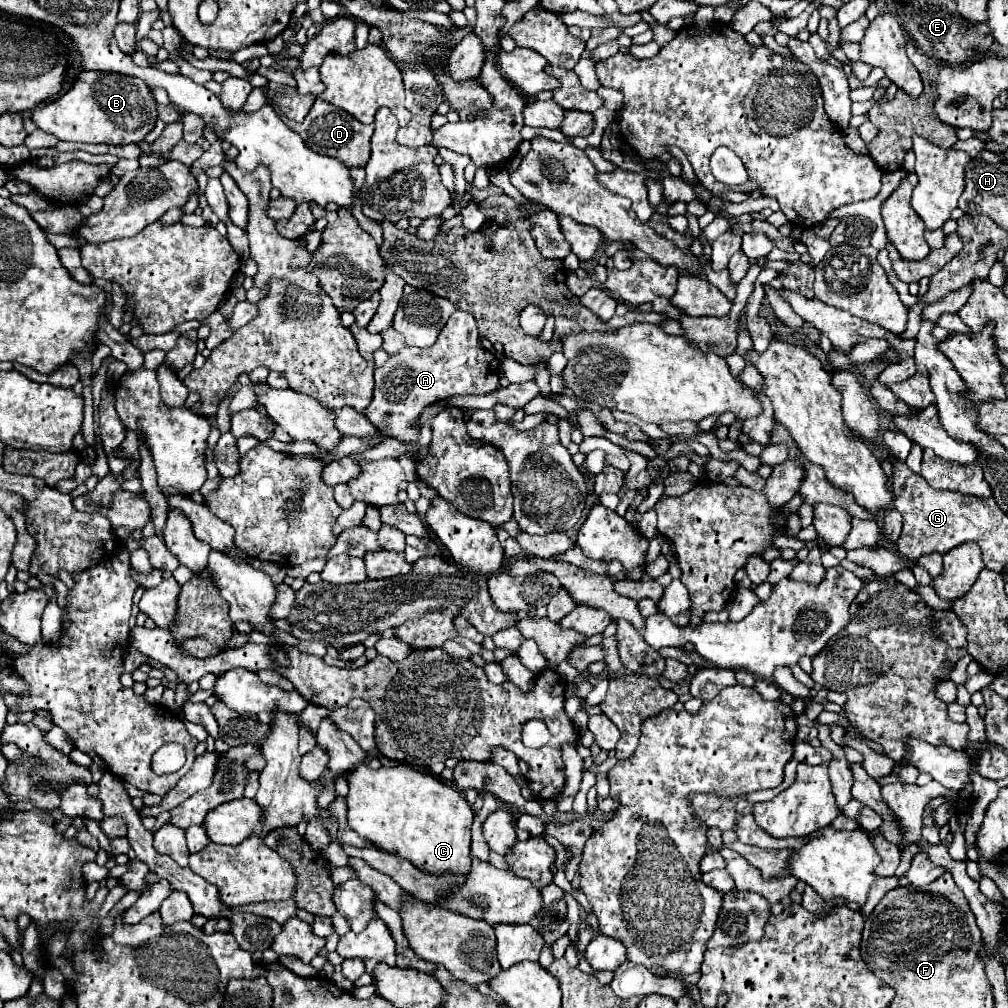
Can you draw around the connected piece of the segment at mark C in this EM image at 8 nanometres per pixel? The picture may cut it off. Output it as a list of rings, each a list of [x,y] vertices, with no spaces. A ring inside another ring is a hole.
[[[367,762],[357,766],[353,772],[347,774],[349,782],[349,794],[347,794],[347,820],[349,828],[355,830],[361,838],[373,842],[377,848],[385,852],[393,852],[409,862],[413,862],[419,870],[431,872],[431,874],[467,874],[471,870],[471,822],[473,822],[473,810],[467,804],[467,800],[457,792],[455,788],[447,786],[433,774],[421,772],[411,768],[409,764],[399,764],[379,770],[373,770]]]

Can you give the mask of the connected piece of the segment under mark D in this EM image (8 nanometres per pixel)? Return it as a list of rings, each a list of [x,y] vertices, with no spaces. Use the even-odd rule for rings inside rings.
[[[319,98],[315,100],[313,108],[309,110],[309,114],[305,116],[303,122],[289,120],[279,108],[272,107],[291,130],[301,134],[303,142],[311,150],[327,154],[327,156],[333,156],[339,162],[343,162],[347,168],[363,168],[367,164],[367,160],[369,160],[369,140],[371,140],[373,128],[375,128],[373,124],[361,124],[357,118],[353,118],[345,110],[341,110],[341,108],[333,106],[333,104],[327,104],[327,102],[319,100]]]

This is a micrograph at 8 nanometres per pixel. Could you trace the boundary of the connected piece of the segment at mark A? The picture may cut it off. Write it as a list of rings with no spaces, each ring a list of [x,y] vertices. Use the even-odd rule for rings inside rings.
[[[457,310],[439,332],[431,348],[407,346],[389,356],[389,360],[375,370],[375,396],[367,406],[365,416],[387,436],[403,442],[417,442],[417,418],[421,410],[437,400],[465,394],[485,394],[499,388],[499,362],[491,352],[479,346],[479,332],[475,318],[469,312]]]

